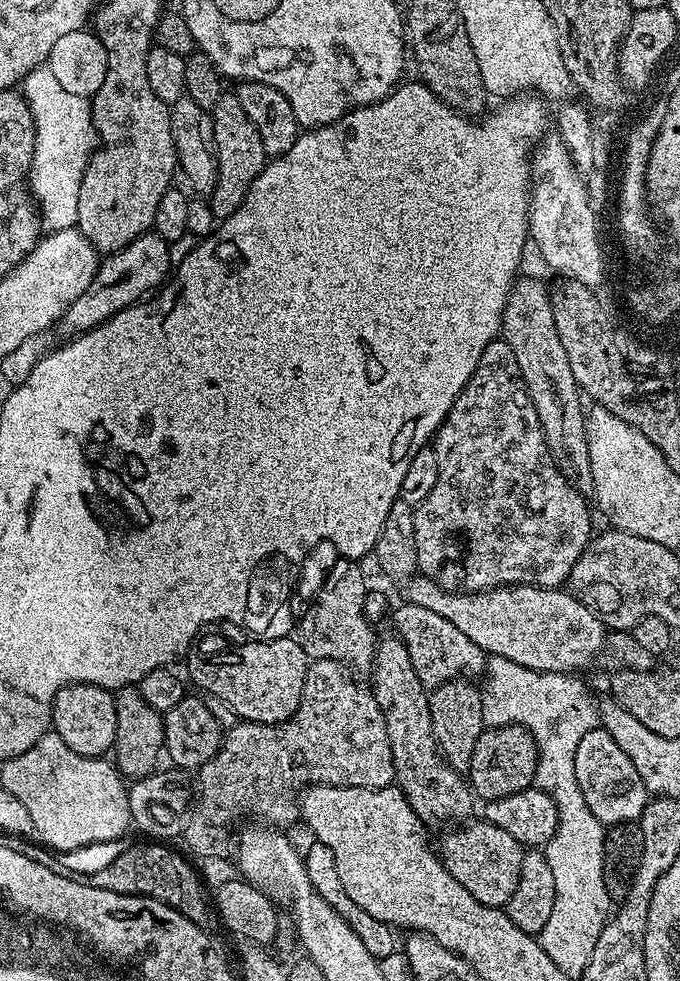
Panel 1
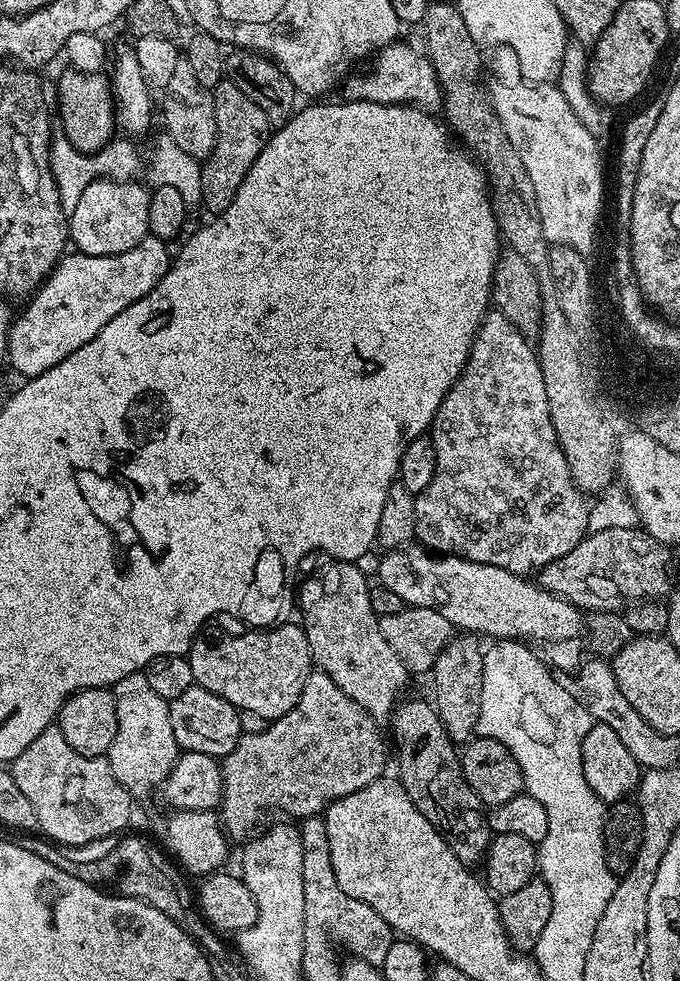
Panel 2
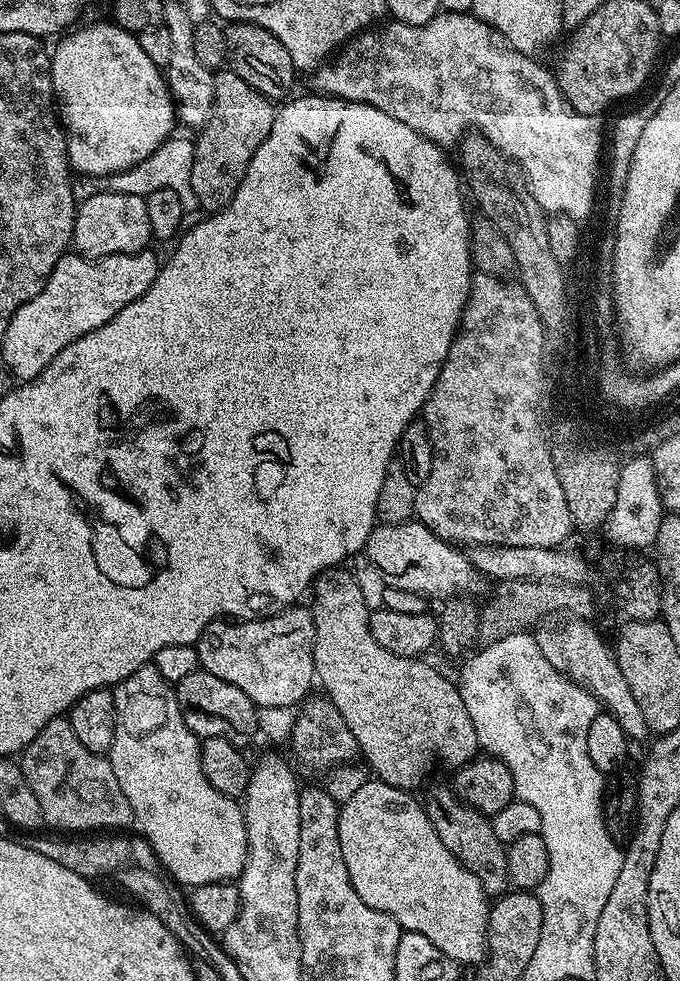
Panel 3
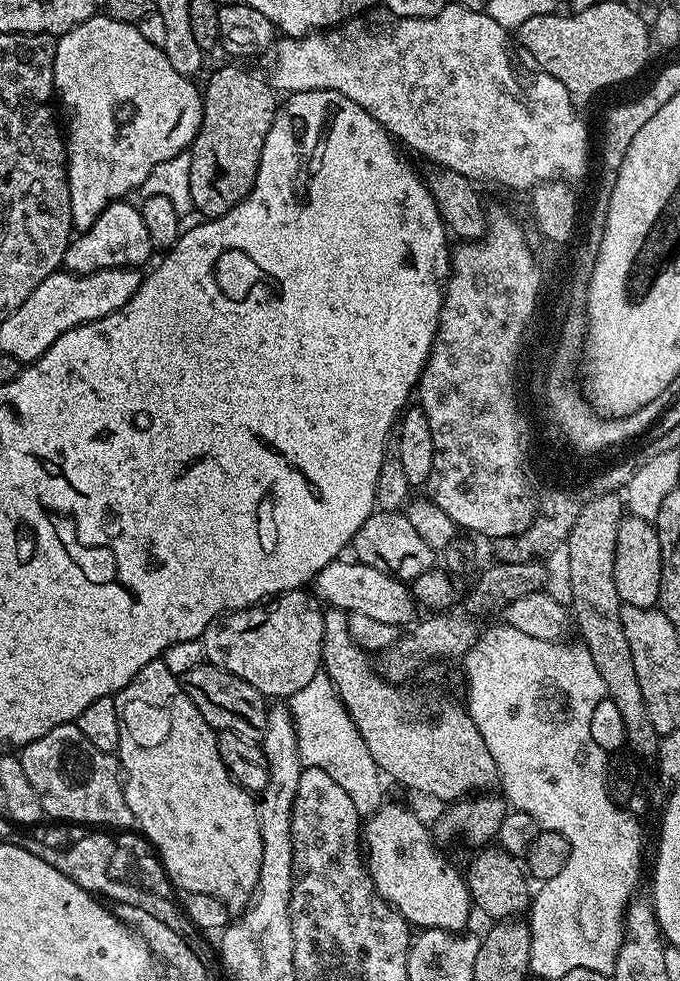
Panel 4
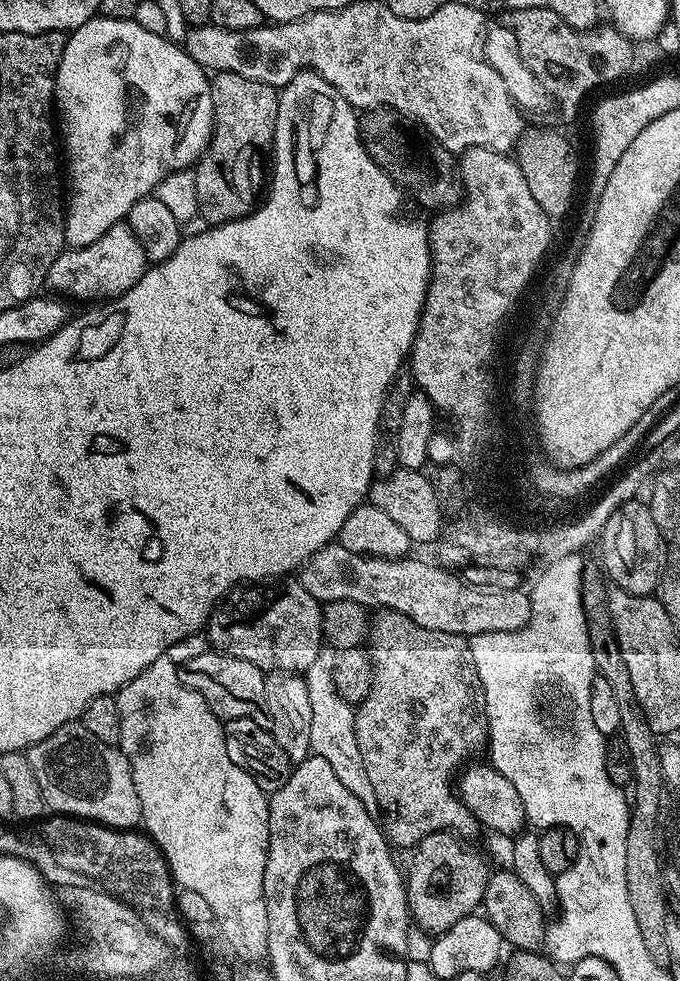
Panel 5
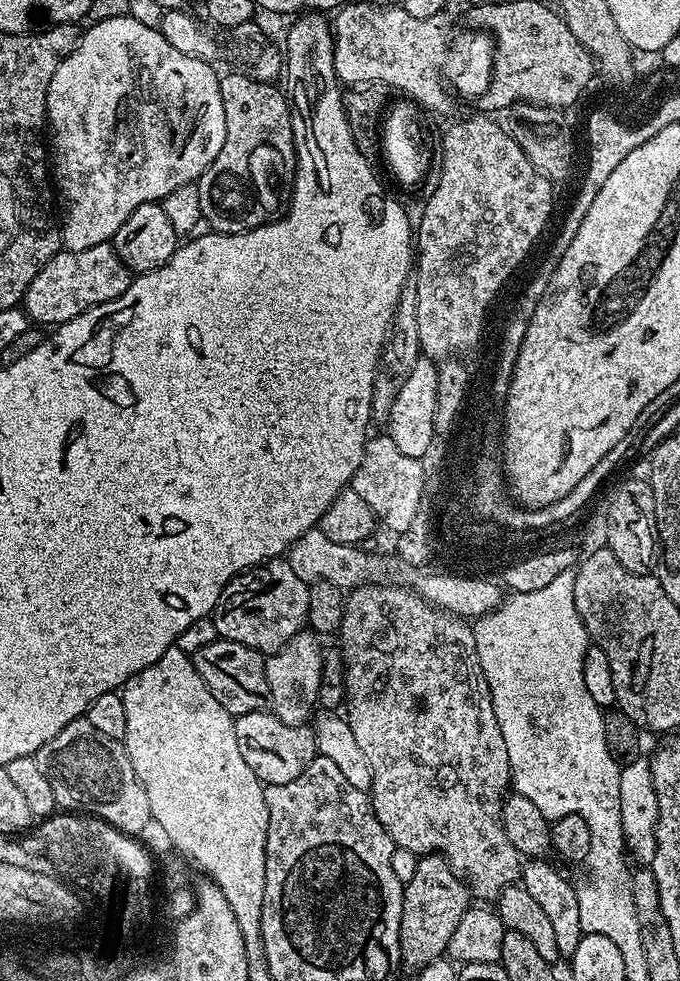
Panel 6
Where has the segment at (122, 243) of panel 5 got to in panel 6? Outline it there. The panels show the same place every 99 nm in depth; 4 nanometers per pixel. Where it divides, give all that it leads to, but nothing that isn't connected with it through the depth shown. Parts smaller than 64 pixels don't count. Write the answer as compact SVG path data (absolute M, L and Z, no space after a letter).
M111 243L90 246L86 250L61 250L38 270L34 282L24 292L22 307L33 325L59 326L73 320L94 306L102 306L121 296L134 279L133 273L118 258Z

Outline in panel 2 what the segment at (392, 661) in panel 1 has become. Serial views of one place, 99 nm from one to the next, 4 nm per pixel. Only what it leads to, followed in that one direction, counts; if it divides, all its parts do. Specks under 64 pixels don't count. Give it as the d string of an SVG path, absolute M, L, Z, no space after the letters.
M401 699L390 717L390 723L392 723L392 732L396 735L396 748L400 751L398 779L400 785L406 790L406 794L410 794L410 802L414 802L414 806L418 806L418 810L422 810L422 818L426 818L426 822L430 822L430 826L434 826L444 835L444 840L450 846L450 850L454 850L454 854L463 864L479 865L488 855L488 847L492 844L494 833L488 824L486 805L464 781L460 765L460 752L457 745L453 744L452 739L448 737L448 732L435 707L429 701L427 704L424 700Z

